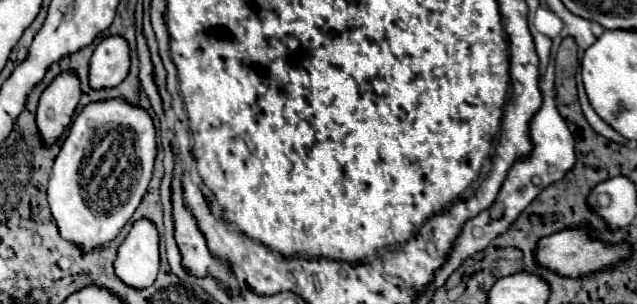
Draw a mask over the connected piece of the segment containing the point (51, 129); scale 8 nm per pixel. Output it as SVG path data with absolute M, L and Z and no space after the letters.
M75 71L59 73L41 93L37 107L37 127L45 143L55 143L71 123L81 97L81 81Z

